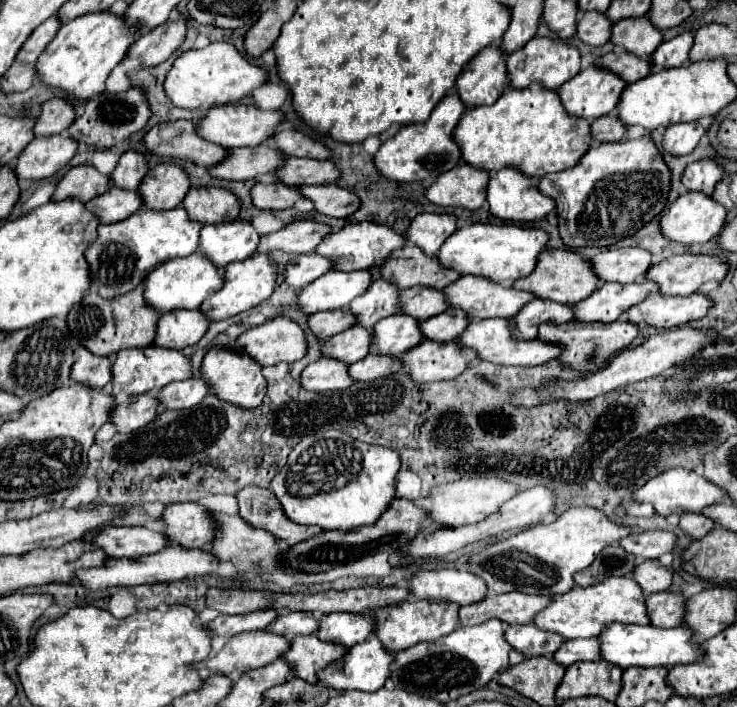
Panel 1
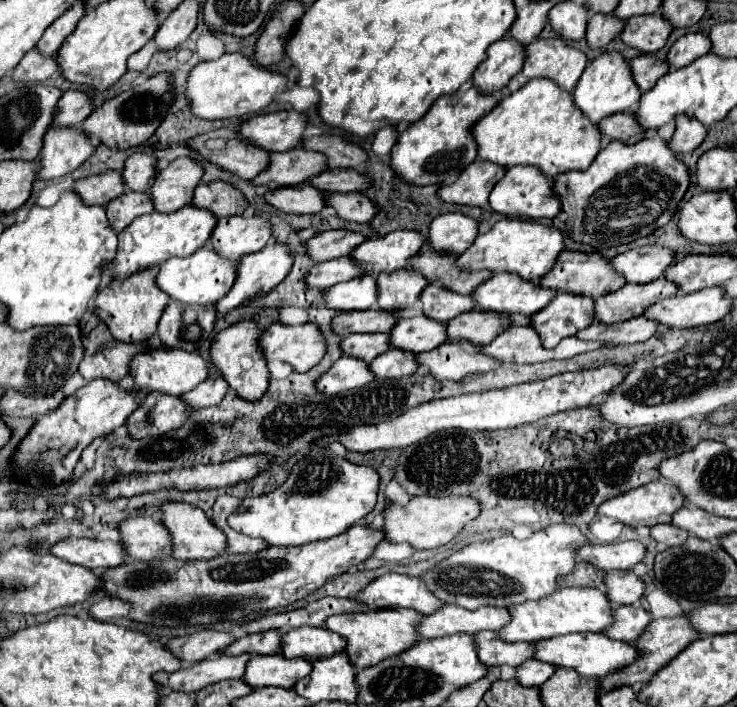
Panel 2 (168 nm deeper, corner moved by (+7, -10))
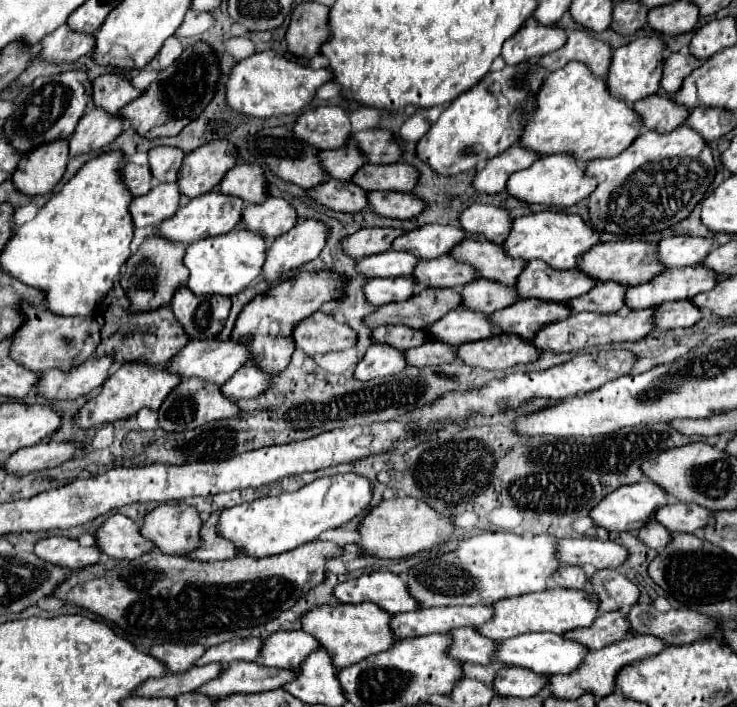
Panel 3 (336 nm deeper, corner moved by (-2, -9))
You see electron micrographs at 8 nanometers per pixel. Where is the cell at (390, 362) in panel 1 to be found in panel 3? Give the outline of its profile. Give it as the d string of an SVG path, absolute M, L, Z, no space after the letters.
M425 342L423 346L411 348L405 352L409 366L439 366L445 362L455 362L455 346L447 346L441 342Z

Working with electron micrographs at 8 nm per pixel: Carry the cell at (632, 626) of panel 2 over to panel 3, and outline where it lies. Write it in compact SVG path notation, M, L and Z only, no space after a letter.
M617 610L617 612L599 614L591 626L583 630L571 630L563 634L563 638L573 642L583 642L587 650L601 650L621 640L625 634L629 634L629 622L627 616L621 610Z

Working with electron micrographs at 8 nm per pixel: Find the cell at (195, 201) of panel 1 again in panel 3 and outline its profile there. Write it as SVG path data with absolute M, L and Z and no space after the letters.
M237 164L225 174L223 182L219 184L219 190L225 194L239 196L245 202L261 204L267 198L265 172L259 164Z

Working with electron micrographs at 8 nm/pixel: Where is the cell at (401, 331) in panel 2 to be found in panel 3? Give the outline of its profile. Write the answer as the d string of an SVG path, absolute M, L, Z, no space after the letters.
M465 308L451 310L445 318L431 324L427 330L433 332L435 340L447 342L451 346L461 346L465 342L475 342L499 334L499 330L495 330L495 326L487 322L487 314L479 314Z

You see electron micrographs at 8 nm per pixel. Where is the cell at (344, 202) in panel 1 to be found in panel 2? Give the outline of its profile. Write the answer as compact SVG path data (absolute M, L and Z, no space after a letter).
M326 193L326 207L332 207L344 221L368 223L374 217L376 205L360 193Z

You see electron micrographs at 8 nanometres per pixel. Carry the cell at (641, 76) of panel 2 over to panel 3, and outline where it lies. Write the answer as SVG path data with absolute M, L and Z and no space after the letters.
M671 54L663 66L663 78L661 88L667 94L679 92L679 86L683 84L683 78L691 74L695 68L699 68L701 62L695 56L683 56L683 54Z

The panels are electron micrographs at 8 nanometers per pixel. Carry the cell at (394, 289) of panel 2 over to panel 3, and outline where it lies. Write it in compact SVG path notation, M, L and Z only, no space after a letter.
M451 254L435 260L421 260L415 268L415 280L427 288L459 288L479 278L479 272Z

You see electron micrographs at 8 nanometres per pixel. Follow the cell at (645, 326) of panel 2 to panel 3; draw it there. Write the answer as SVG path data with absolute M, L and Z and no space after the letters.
M691 300L665 302L655 312L655 330L673 330L689 328L703 318L703 312L697 306L691 306Z

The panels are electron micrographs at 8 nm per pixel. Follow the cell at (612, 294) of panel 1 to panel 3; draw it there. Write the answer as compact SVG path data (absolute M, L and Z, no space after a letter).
M705 264L685 266L685 268L667 268L651 282L627 288L625 304L631 310L653 308L669 300L693 298L701 292L711 290L717 284L717 272L709 270Z

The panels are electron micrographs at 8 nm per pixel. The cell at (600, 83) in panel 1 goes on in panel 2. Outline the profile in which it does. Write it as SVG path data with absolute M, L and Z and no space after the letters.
M602 53L598 59L594 59L582 73L574 93L574 103L578 109L594 123L600 123L606 115L624 113L624 111L636 111L640 101L640 89L632 81L630 67L626 59L620 53Z

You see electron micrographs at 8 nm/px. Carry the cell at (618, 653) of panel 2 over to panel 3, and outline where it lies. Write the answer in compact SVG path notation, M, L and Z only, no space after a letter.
M519 634L515 638L509 638L507 642L497 644L495 660L507 666L527 668L535 674L569 674L579 668L587 652L589 650L579 642L569 642L559 634Z

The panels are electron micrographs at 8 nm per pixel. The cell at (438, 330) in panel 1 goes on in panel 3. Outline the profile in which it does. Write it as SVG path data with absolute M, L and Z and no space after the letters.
M527 298L495 312L491 322L503 332L513 332L527 340L533 338L543 326L569 316L571 310L567 310L567 302L539 302L537 298Z

